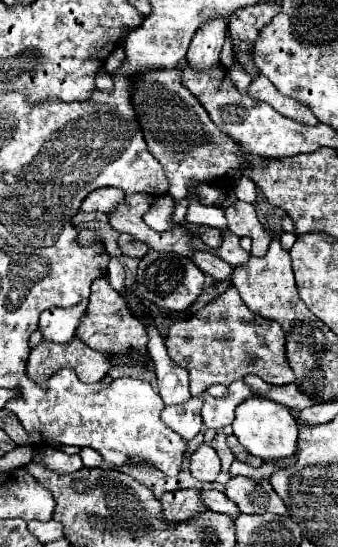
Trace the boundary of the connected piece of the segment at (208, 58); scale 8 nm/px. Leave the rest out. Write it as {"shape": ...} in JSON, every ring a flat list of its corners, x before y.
{"shape":[[211,20,195,34,187,52,187,66,193,72,211,72,219,64,219,52,225,42,227,20]]}

